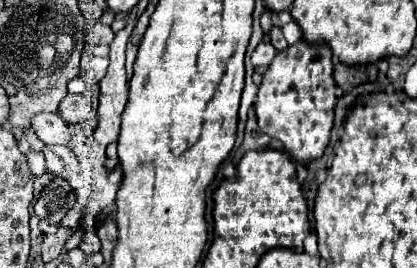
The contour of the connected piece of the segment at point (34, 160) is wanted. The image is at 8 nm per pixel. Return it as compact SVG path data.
M27 152L27 164L33 176L43 176L45 174L45 158L41 152Z

